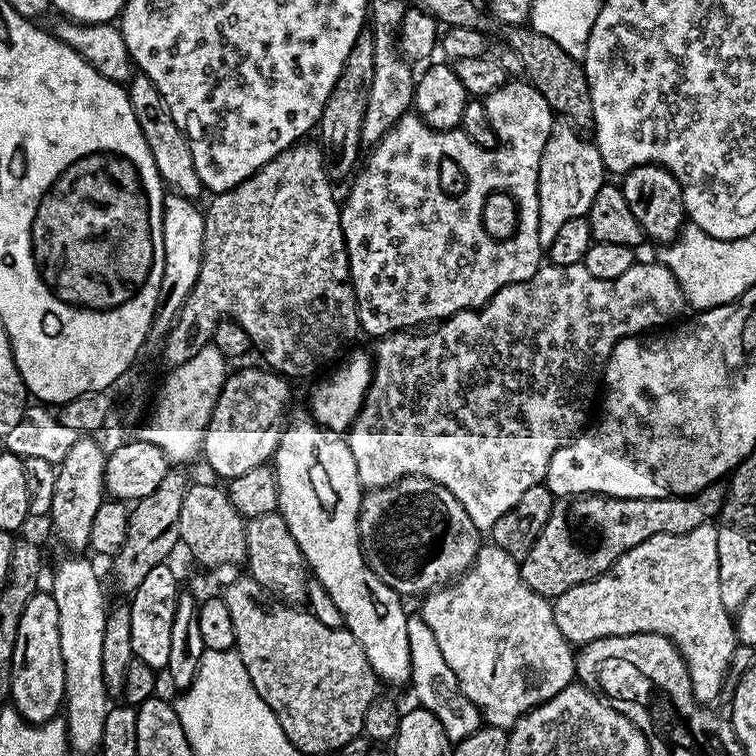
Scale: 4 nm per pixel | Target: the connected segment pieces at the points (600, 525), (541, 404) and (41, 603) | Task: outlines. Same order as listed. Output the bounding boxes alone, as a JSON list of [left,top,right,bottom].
[[520,482,725,598],[346,262,686,529],[11,590,65,724]]

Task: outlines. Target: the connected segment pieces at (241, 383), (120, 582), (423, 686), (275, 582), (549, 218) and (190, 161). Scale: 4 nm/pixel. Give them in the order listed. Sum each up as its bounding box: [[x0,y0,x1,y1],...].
[[202,366,289,482],[114,470,190,594],[406,618,482,742],[246,511,310,606],[538,122,606,250],[126,74,205,202]]

